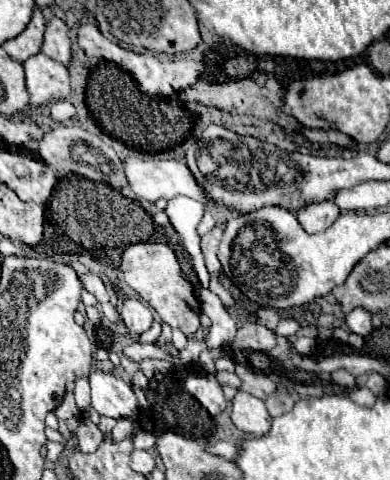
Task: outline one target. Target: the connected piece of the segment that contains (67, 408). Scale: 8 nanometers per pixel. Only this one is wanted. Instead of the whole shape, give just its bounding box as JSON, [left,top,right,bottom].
[55,393,73,419]

